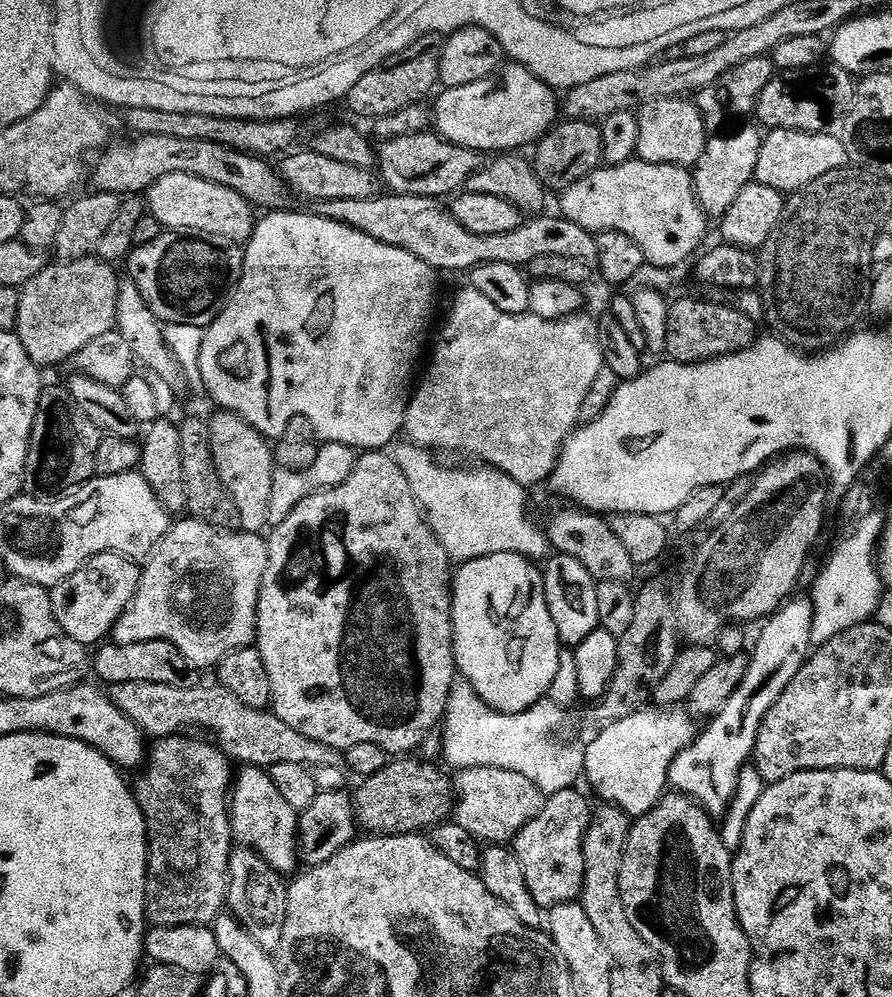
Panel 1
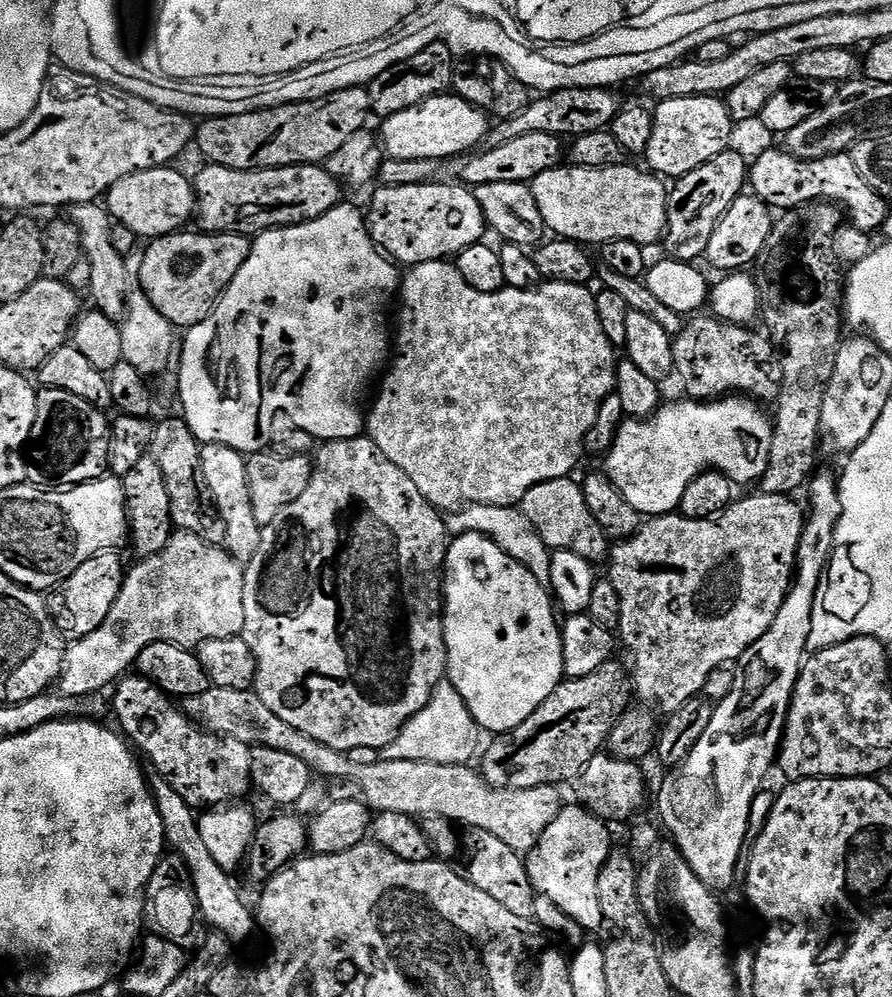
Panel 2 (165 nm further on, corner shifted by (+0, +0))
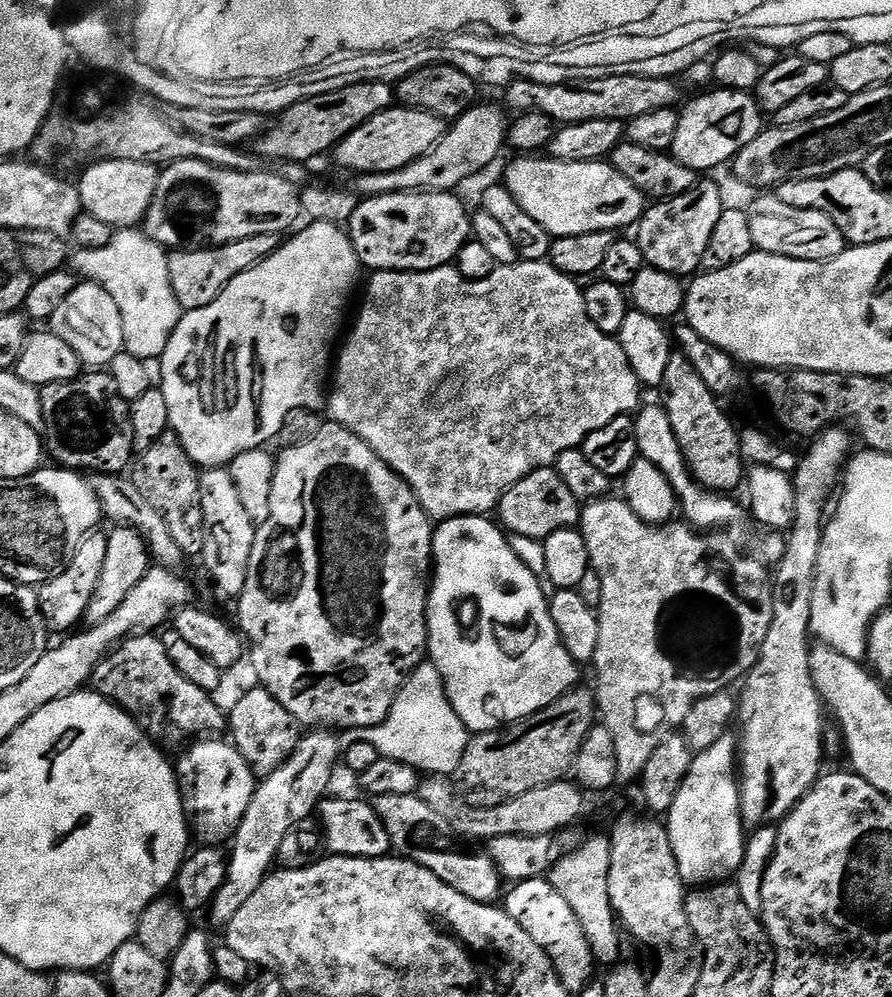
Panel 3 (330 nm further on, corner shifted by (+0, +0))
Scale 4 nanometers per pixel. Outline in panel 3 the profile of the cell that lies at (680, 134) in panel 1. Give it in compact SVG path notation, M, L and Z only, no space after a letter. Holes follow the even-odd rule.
M722 87L712 91L697 95L700 96L697 100L690 101L688 105L685 103L679 109L678 126L670 149L678 163L692 168L697 174L711 173L708 172L711 168L720 168L723 164L725 167L740 153L742 146L750 146L750 142L754 142L766 127L765 113L751 91Z

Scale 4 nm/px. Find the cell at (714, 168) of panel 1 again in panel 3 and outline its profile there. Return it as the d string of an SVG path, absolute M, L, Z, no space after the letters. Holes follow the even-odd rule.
M712 178L701 179L692 189L678 194L677 197L665 198L653 203L653 208L651 205L640 217L634 228L634 239L636 245L642 250L642 258L647 267L657 268L658 271L665 271L666 274L679 278L692 278L701 271L706 246L710 242L710 234L714 234L714 226L718 226L718 218L722 218L726 207L726 201L720 193L719 186L708 179Z

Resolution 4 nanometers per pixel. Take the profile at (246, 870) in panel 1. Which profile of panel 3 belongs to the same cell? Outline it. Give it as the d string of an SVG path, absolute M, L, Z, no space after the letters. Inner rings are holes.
M200 738L189 743L180 761L177 759L174 764L184 814L191 818L195 839L197 836L204 846L224 846L231 841L250 807L258 783L258 777L250 770L246 758L238 754L236 745L220 739L224 738Z

